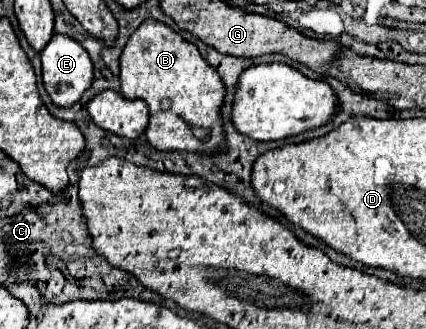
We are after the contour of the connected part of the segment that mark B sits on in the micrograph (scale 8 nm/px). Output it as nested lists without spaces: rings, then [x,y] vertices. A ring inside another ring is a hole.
[[[148,19],[144,21],[130,37],[122,59],[120,59],[120,83],[122,95],[126,99],[142,99],[150,107],[150,123],[146,129],[146,139],[152,147],[160,151],[188,151],[214,155],[216,151],[226,149],[226,133],[222,127],[222,105],[226,97],[226,87],[218,79],[218,73],[202,59],[198,47],[188,43],[182,35],[178,35],[168,25]]]

